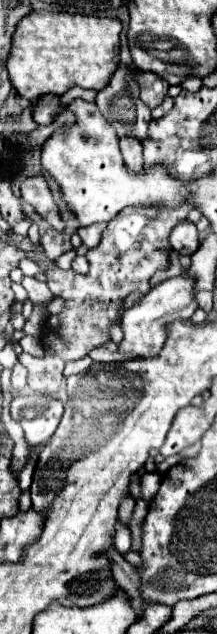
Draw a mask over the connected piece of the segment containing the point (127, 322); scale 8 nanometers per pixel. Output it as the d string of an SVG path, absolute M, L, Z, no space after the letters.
M180 275L180 277L162 281L148 295L144 295L144 299L138 305L124 311L124 315L122 315L124 341L120 343L120 351L136 353L142 357L156 357L166 343L168 325L174 321L190 321L196 309L198 309L198 301L196 301L192 275Z

